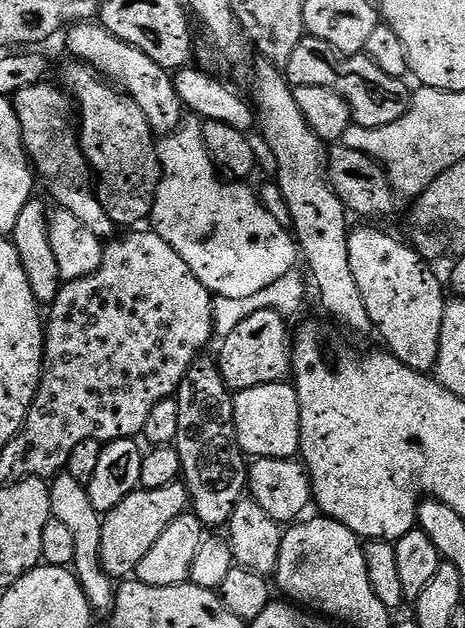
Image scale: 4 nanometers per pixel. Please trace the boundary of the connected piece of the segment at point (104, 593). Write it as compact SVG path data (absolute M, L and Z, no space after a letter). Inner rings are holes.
M66 472L55 475L50 483L51 488L51 517L61 520L66 524L73 536L73 560L71 566L76 578L79 579L81 588L89 600L92 611L110 611L115 604L116 583L107 575L101 564L101 528L103 519L93 508L93 500L89 500L89 492L73 476Z

